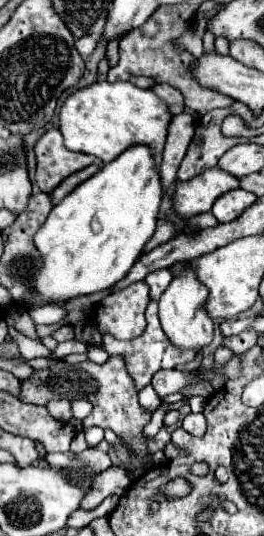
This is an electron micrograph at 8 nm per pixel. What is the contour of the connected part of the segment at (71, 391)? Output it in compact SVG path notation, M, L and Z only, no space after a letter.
M110 356L104 364L94 364L90 360L80 362L80 364L66 364L58 362L50 366L48 370L38 370L32 378L22 382L22 400L38 406L46 406L48 400L52 398L64 398L64 400L76 400L76 398L86 398L93 405L93 411L88 418L82 421L82 431L90 426L102 426L102 428L112 428L116 434L124 436L134 454L138 454L144 460L144 468L150 468L152 462L146 460L146 444L142 438L142 428L150 422L152 414L140 406L138 402L138 390L132 382L132 376L128 374L124 366L124 358L120 356Z

